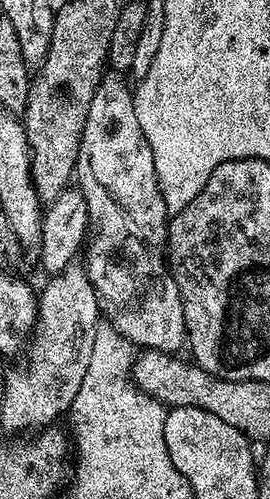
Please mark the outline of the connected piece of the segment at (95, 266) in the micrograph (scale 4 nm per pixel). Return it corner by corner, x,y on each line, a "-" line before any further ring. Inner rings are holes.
104,74
96,88
94,102
90,102
90,114
86,118
84,133
80,139
80,153
76,159
75,183
88,207
88,219
92,225
86,244
88,277
100,299
102,316
117,328
132,344
144,350
175,353
184,348
184,307
178,294
178,286
166,263
168,246
168,221
170,213
160,193
154,170
157,153
150,146
138,118
134,114
134,92
123,84
116,74

